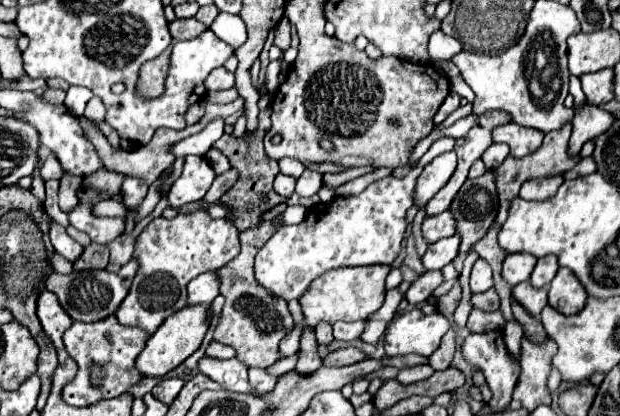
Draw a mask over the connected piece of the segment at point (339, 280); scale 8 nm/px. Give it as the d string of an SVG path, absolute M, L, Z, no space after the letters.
M364 266L364 268L336 268L332 272L324 272L324 276L318 276L312 282L312 288L300 296L300 306L304 320L302 324L294 324L294 330L284 336L280 342L280 352L282 356L292 356L300 348L300 336L306 328L316 328L320 322L334 324L338 320L344 322L354 322L354 320L364 320L370 314L374 314L382 304L384 304L384 282L390 272L390 266Z

